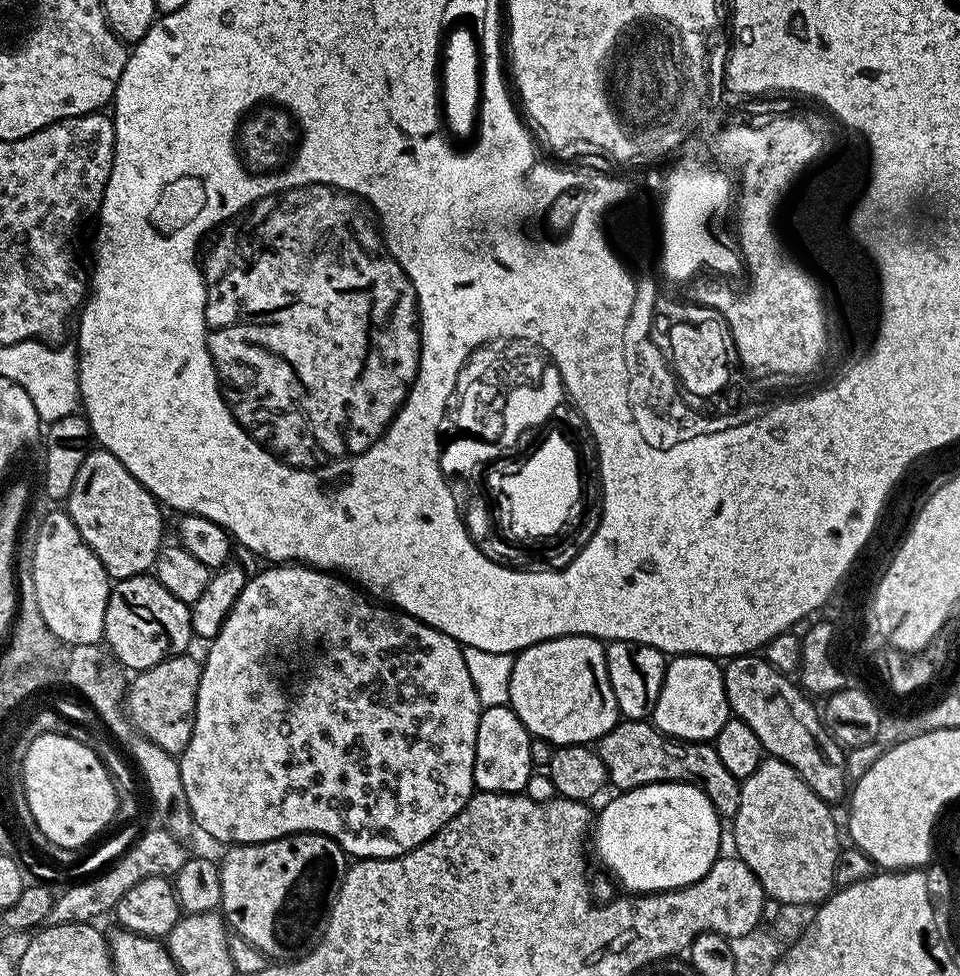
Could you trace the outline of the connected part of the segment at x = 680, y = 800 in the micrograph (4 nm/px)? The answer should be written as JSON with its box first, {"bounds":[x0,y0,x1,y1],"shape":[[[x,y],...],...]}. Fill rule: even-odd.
{"bounds":[594,784,721,894],"shape":[[[647,784],[620,792],[594,820],[596,856],[603,867],[618,881],[621,889],[632,894],[670,892],[702,879],[721,855],[720,824],[716,807],[693,784]]]}

